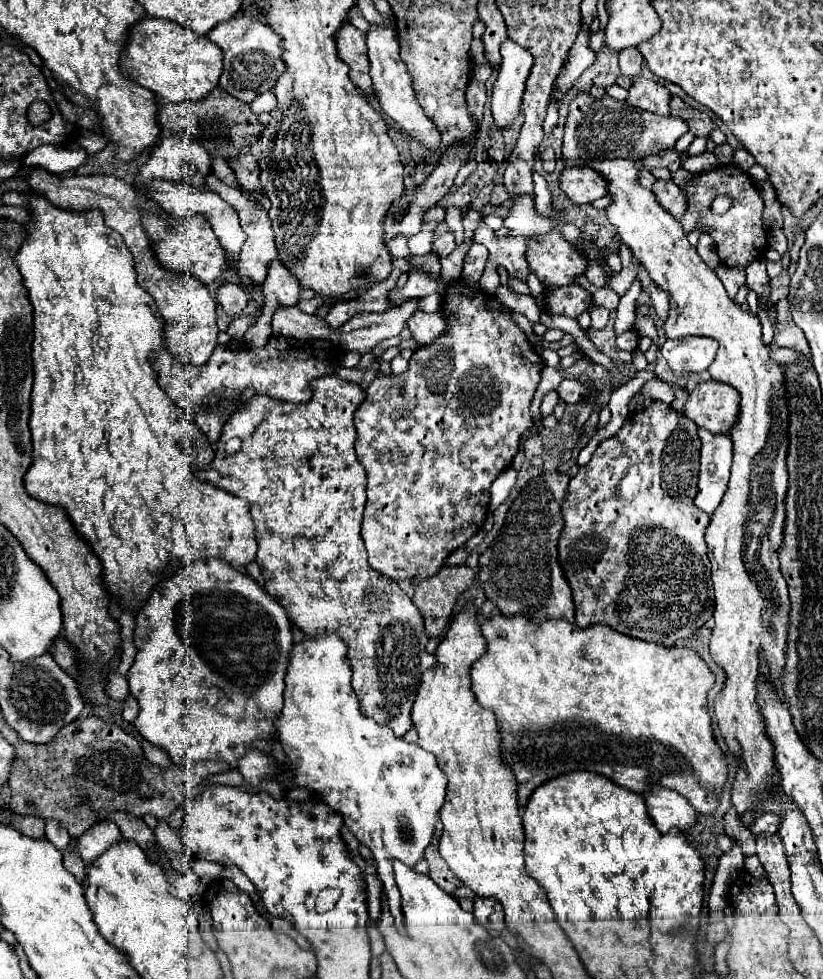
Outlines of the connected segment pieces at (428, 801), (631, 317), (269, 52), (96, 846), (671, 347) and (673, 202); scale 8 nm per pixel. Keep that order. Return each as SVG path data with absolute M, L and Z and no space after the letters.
M315 637L305 639L299 645L295 643L285 675L283 697L285 705L281 719L277 721L277 737L289 757L289 765L285 765L283 771L291 769L295 775L295 785L315 791L343 817L351 833L371 849L371 855L377 863L377 876L387 891L389 911L397 923L397 929L403 931L401 895L395 882L392 862L399 859L405 865L415 867L415 863L423 857L423 849L433 837L435 823L439 821L439 809L445 801L445 775L429 751L423 751L415 743L407 743L389 727L377 725L373 717L367 717L361 711L361 701L351 685L347 649L339 637Z
M638 278L632 283L630 289L620 298L616 310L614 330L621 334L630 330L635 324L635 301L642 292L642 285Z
M235 17L225 23L219 23L209 35L213 43L223 49L223 75L219 87L239 97L241 101L251 103L259 93L271 91L277 79L285 73L287 65L283 61L283 41L281 37L263 21L251 17Z
M103 821L93 825L89 831L85 831L81 837L77 837L75 853L85 861L95 861L101 851L105 851L115 841L121 841L121 831L113 821Z
M683 337L677 341L665 341L660 347L661 355L675 373L705 371L713 363L717 349L717 341L709 337Z
M657 181L653 193L663 209L667 209L675 219L681 219L687 211L687 195L673 181Z

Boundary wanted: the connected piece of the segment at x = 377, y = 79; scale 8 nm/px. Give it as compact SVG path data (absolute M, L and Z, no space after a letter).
M373 27L367 33L367 47L369 47L369 61L371 61L371 79L373 79L373 93L381 105L381 109L413 139L423 143L429 151L439 151L441 145L441 131L437 125L425 115L423 107L417 103L413 81L407 73L405 63L399 57L399 39L393 29L381 29Z

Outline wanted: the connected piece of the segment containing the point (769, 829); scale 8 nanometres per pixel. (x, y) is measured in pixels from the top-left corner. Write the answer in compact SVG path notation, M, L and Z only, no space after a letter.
M763 813L761 817L755 819L755 825L751 827L751 831L753 831L753 835L759 835L761 831L765 831L765 833L777 833L779 821L781 821L779 813Z

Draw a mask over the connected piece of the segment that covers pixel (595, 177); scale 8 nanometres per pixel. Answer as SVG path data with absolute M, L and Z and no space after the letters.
M589 167L583 169L563 169L561 173L561 189L573 203L593 203L599 197L609 193L607 179Z

